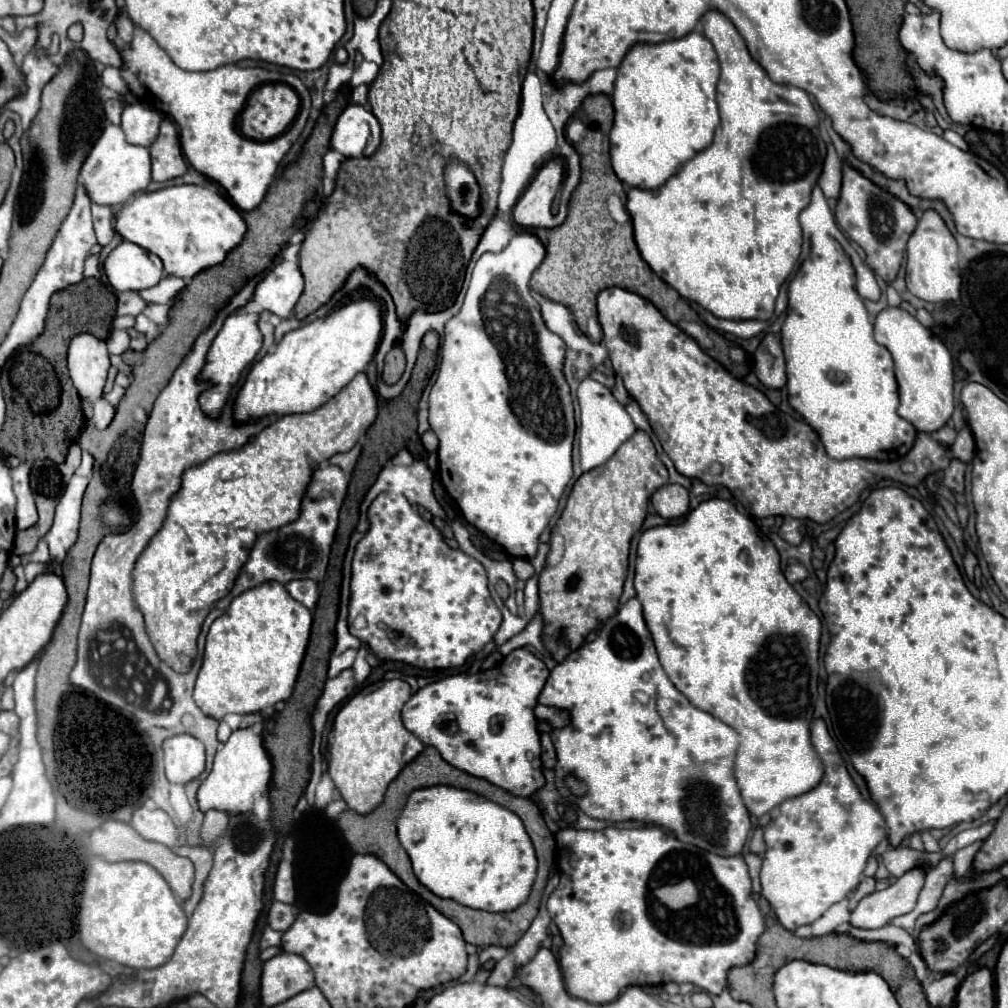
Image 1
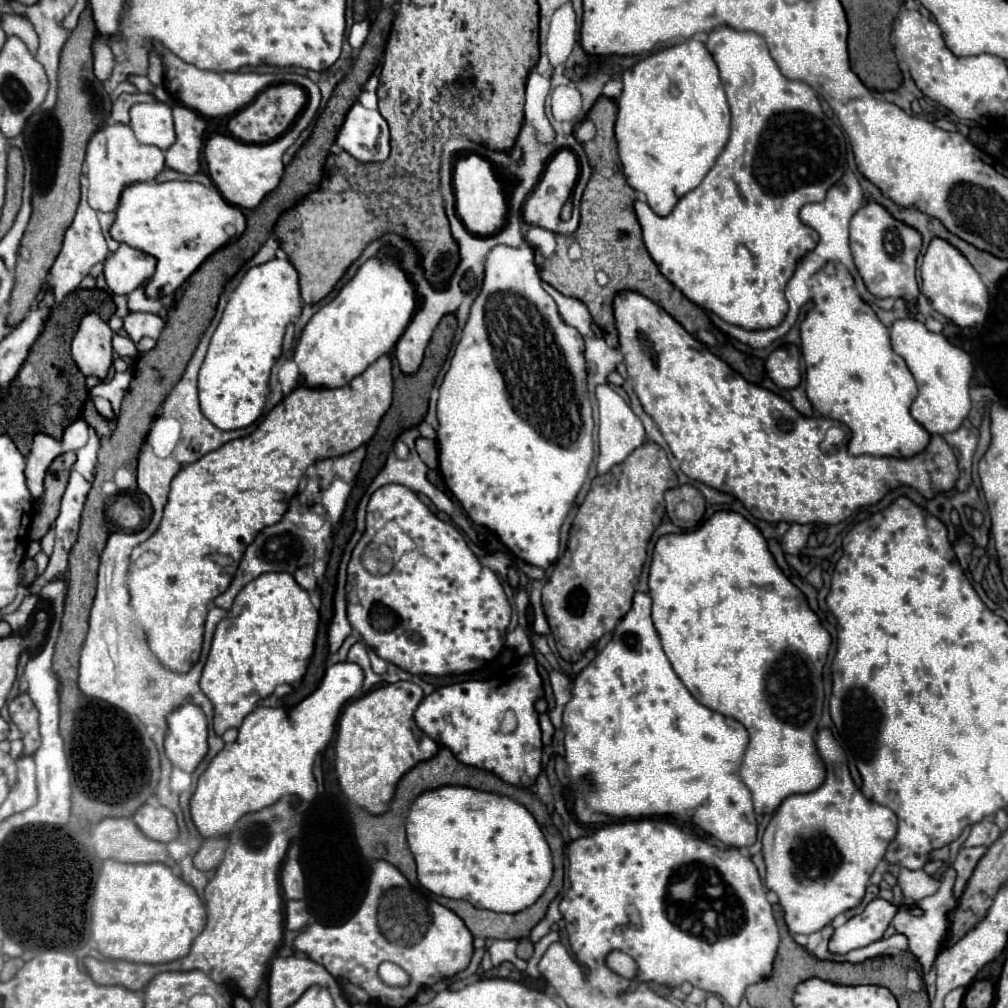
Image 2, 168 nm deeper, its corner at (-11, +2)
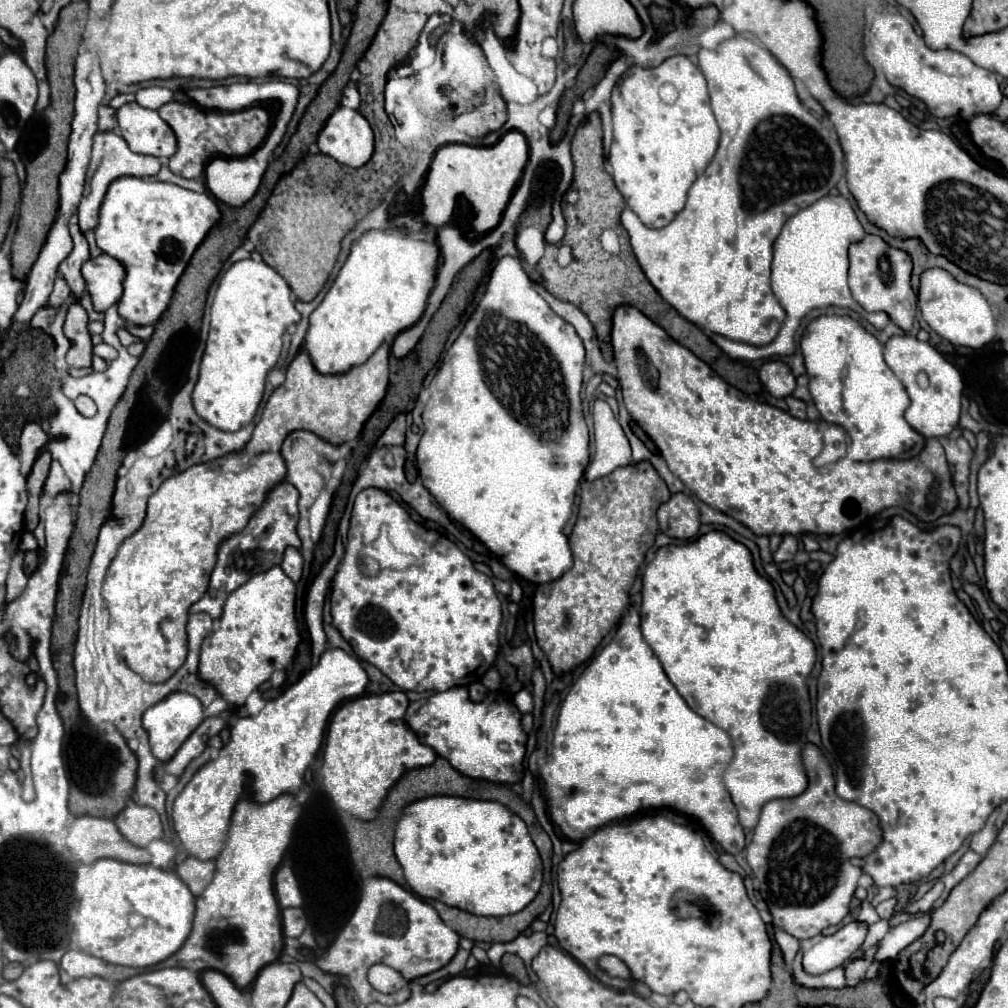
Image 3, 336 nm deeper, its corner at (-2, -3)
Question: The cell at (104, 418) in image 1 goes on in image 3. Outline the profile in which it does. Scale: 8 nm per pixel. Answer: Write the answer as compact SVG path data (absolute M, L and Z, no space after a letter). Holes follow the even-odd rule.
M79 396L79 398L75 400L75 408L77 408L79 414L83 414L83 416L93 416L93 414L97 412L95 402L93 402L91 398L87 398L87 396Z

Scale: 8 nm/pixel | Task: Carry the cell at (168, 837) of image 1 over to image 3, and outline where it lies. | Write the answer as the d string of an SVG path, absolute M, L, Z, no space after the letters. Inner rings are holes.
M127 804L117 816L115 824L119 832L135 846L145 848L151 840L157 840L163 836L161 818L153 808L139 806L139 804Z

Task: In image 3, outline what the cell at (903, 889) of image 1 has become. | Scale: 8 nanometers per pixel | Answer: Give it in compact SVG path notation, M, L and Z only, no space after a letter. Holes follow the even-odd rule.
M851 922L839 932L825 936L803 954L803 970L807 974L825 974L837 966L843 966L849 956L861 948L867 934L867 924Z

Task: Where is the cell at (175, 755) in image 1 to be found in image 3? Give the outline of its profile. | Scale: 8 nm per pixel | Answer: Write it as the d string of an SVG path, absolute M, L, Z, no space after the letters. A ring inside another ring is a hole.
M171 692L167 698L147 708L143 714L143 728L149 734L151 752L159 762L167 762L173 758L177 748L189 738L189 734L203 722L203 706L197 696L189 692Z

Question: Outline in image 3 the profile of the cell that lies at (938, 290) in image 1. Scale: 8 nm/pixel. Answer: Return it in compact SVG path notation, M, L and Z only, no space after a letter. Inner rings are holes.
M933 268L921 274L919 308L923 320L931 326L931 330L935 330L941 338L945 338L955 346L967 346L979 350L995 338L997 326L989 302L981 296L981 292L977 292L977 288L957 282L949 272L941 268Z

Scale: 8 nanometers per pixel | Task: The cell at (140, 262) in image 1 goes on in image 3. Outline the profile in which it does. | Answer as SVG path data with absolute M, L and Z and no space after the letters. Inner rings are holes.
M101 254L97 258L87 260L81 268L81 274L85 278L85 286L95 312L105 312L121 298L121 280L125 278L125 270L109 254Z

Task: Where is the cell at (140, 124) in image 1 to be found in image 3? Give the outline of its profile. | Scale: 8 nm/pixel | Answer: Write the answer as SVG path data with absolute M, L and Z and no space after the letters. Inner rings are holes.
M129 102L117 110L117 122L133 152L157 158L171 158L177 152L177 138L159 112Z

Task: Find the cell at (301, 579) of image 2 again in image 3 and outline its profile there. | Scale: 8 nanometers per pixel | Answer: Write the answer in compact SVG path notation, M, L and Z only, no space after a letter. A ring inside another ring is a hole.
M289 546L289 548L285 550L285 554L283 554L281 566L283 566L285 574L287 574L293 582L299 582L299 578L301 578L301 566L303 566L303 556L301 556L301 552L299 552L297 548Z

